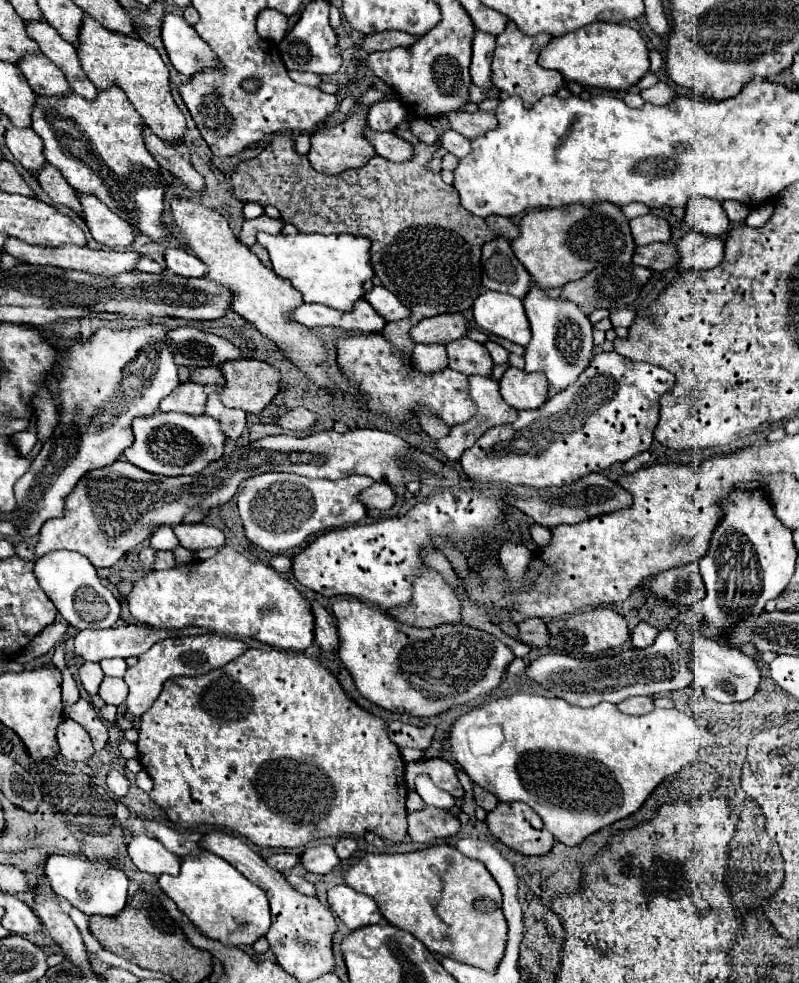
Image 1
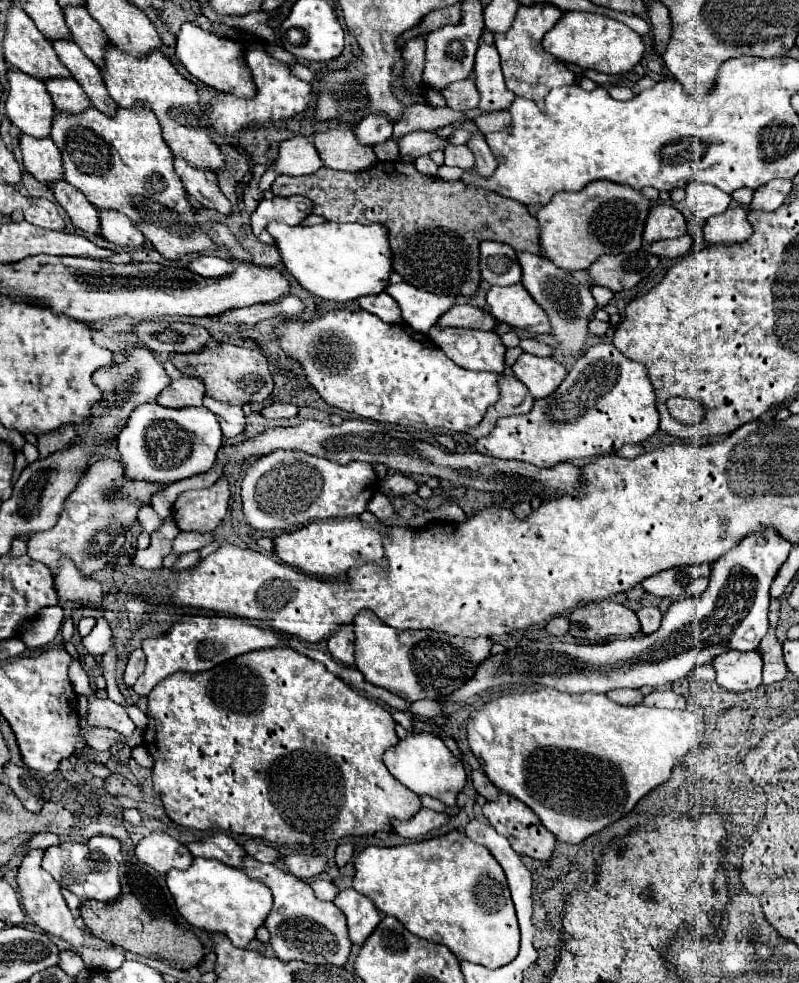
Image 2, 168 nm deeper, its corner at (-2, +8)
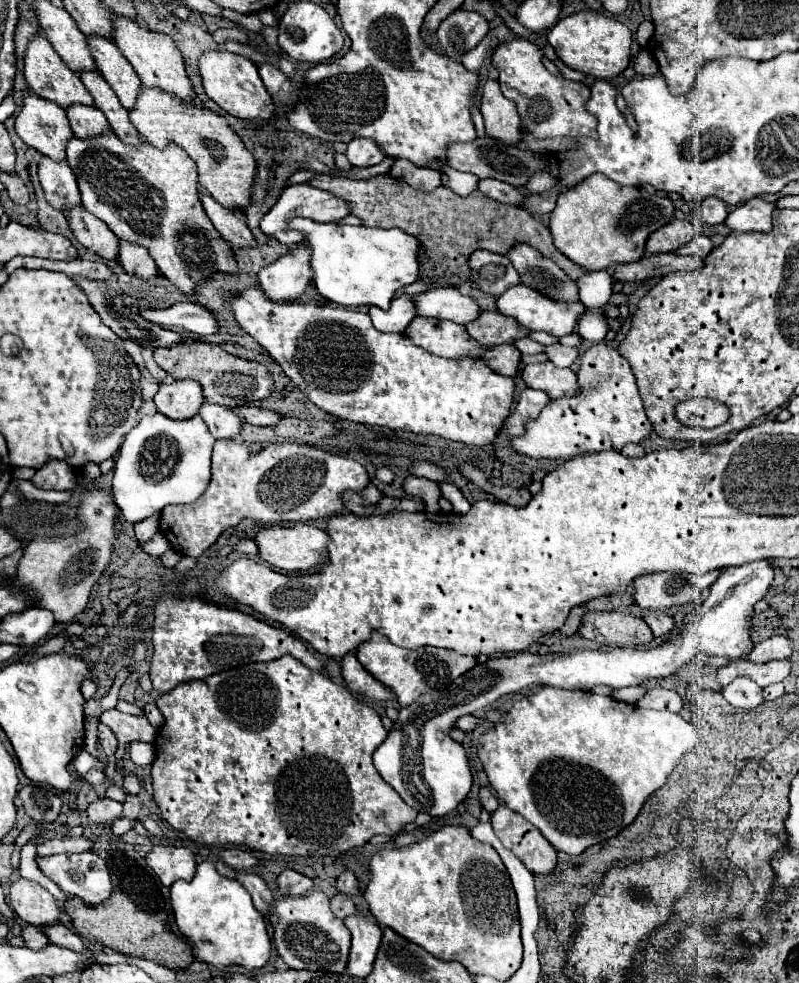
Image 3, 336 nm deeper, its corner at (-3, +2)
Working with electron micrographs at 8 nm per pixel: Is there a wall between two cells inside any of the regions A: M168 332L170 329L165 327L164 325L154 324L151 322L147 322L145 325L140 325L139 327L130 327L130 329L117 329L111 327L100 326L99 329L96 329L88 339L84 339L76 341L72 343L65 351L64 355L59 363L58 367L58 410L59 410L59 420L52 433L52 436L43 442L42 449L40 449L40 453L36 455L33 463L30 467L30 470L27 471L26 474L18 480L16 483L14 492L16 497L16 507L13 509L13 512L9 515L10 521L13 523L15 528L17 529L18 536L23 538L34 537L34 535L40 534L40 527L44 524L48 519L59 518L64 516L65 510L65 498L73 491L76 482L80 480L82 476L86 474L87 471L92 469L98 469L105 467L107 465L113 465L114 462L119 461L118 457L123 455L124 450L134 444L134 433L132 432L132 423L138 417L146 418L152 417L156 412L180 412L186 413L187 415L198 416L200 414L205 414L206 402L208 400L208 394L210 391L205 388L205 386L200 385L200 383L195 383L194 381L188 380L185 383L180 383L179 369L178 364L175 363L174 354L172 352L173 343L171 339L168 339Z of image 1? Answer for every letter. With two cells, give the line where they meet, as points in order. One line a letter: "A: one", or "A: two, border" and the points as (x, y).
A: two, border (180, 384), (159, 403), (158, 410)

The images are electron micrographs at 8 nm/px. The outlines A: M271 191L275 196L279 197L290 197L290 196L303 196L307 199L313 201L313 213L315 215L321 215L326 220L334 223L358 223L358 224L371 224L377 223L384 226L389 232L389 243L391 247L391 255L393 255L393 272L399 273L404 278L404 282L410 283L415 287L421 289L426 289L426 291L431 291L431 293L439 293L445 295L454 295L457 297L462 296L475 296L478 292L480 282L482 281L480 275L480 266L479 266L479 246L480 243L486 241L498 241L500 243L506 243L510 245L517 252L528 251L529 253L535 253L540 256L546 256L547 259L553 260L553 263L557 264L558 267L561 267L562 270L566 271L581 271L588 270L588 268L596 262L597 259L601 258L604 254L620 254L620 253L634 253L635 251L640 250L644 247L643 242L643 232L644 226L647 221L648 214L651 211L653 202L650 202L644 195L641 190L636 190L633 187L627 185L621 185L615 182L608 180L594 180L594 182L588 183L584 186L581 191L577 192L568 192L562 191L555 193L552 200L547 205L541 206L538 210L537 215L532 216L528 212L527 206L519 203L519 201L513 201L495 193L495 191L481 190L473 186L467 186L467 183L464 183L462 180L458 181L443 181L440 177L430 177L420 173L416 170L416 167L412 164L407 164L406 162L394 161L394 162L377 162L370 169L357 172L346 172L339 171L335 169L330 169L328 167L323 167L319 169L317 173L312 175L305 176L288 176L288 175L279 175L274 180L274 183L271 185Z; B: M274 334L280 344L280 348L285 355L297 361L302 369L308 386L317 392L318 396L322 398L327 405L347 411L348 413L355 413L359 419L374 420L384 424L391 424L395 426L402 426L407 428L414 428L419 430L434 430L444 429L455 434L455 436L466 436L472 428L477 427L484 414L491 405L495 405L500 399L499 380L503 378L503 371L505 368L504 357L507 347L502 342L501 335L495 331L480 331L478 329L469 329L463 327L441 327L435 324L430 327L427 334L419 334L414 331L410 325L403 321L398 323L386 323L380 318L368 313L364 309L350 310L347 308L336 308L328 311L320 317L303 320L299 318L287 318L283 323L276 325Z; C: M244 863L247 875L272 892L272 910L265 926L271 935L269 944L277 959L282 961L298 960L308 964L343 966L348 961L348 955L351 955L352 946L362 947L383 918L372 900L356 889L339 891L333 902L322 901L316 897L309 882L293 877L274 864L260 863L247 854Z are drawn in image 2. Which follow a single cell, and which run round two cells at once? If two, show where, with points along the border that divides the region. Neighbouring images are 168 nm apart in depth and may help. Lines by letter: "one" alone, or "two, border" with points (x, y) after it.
A: two, border (535, 217), (539, 229), (539, 247), (544, 254)
B: two, border (427, 334), (458, 365), (470, 370), (502, 373)
C: two, border (333, 901), (333, 904), (346, 919), (348, 937), (353, 944)

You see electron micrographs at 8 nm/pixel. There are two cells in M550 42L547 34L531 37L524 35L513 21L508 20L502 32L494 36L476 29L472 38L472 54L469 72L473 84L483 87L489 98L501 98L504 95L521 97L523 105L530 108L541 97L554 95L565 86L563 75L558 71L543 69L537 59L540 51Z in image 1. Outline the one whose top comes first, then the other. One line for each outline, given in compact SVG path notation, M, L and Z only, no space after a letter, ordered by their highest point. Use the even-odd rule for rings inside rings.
M508 20L502 32L496 36L495 51L491 64L491 84L501 95L521 97L523 105L530 108L541 97L554 95L565 86L563 75L558 71L543 69L537 59L540 51L550 42L547 34L531 37L524 35L513 21Z
M476 29L472 38L472 54L469 72L473 84L483 87L489 98L503 97L491 84L491 64L495 51L496 36Z

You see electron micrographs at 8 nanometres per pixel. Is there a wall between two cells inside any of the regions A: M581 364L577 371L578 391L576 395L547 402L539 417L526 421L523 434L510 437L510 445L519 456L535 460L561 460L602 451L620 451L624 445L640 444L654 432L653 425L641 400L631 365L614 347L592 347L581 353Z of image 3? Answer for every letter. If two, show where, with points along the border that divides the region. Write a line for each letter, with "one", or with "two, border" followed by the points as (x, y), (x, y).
A: one

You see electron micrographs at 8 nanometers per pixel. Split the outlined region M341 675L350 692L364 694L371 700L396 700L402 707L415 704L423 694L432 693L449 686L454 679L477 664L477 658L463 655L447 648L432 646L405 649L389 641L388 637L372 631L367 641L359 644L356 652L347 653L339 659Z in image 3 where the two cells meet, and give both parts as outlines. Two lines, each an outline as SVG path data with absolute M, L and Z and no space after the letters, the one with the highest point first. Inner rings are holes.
M372 631L370 638L359 644L354 654L374 679L378 679L394 693L401 708L415 704L423 694L449 686L454 679L461 677L477 664L474 656L463 655L447 648L424 646L411 650L398 647L379 631Z
M347 653L339 659L341 666L341 675L350 692L358 695L364 694L367 699L371 700L396 700L396 697L390 689L387 689L378 679L365 670L363 665L354 653Z

